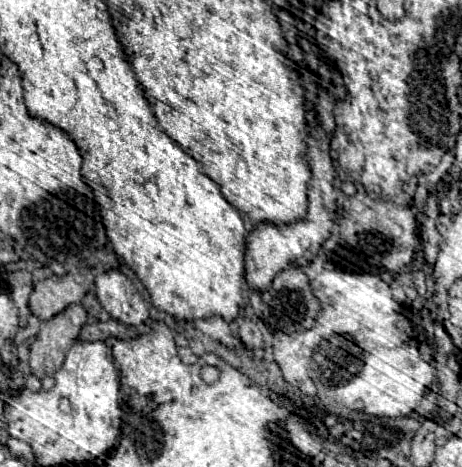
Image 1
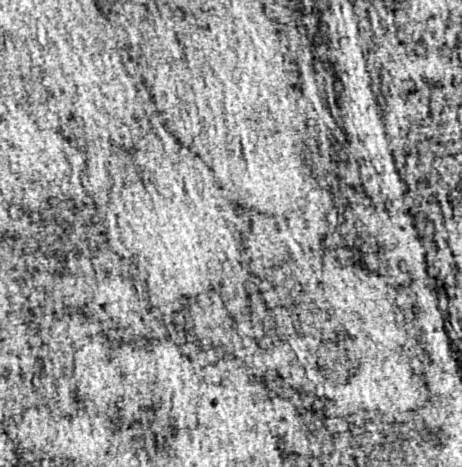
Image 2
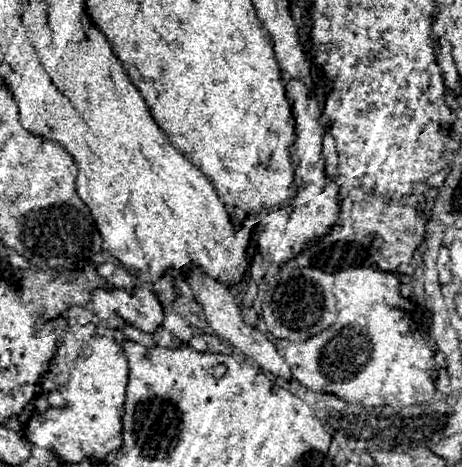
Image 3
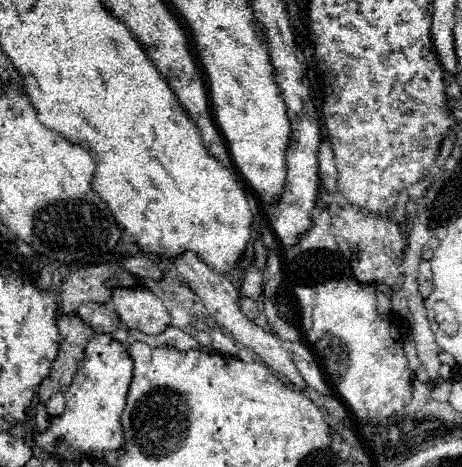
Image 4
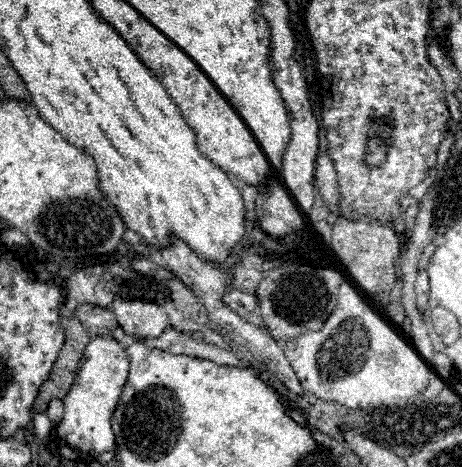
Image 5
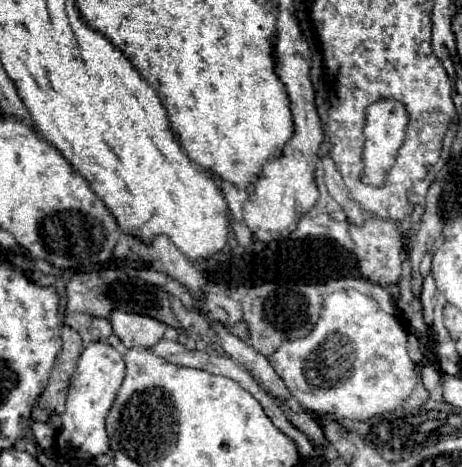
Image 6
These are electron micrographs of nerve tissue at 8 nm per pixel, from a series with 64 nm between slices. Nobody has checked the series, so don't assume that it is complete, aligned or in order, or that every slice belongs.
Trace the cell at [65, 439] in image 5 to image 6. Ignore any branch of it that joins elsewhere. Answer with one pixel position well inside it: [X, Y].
[92, 391]

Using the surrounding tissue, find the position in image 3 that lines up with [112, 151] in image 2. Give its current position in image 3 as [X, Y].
[103, 155]

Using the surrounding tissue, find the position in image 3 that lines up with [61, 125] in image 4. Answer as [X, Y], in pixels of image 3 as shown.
[45, 133]

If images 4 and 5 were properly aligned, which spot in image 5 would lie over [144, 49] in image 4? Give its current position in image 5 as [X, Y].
[135, 51]

